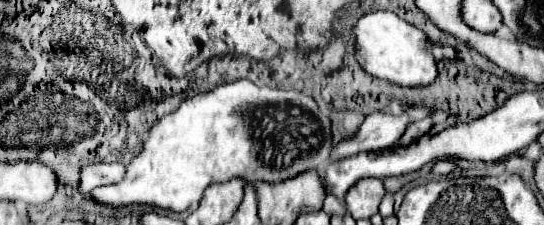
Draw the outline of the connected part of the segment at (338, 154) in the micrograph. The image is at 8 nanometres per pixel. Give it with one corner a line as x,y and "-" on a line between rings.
383,112
369,114
369,116
365,116
363,124
351,138
345,138
331,148
329,158
331,158
331,162
337,162
337,160
357,156
361,152
389,148
399,140
399,136
405,132
407,124
409,124
407,114
401,114
401,116
383,114

